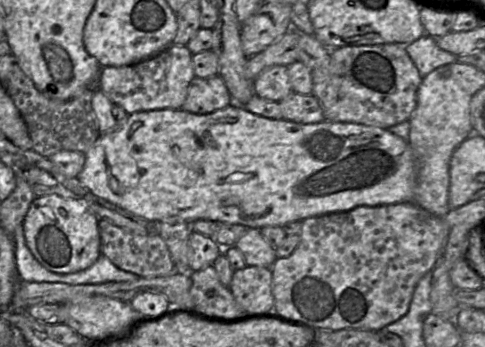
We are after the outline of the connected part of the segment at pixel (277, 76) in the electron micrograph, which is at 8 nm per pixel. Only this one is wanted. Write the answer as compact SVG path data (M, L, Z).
M285 65L268 67L254 79L254 94L263 99L280 102L292 92Z

